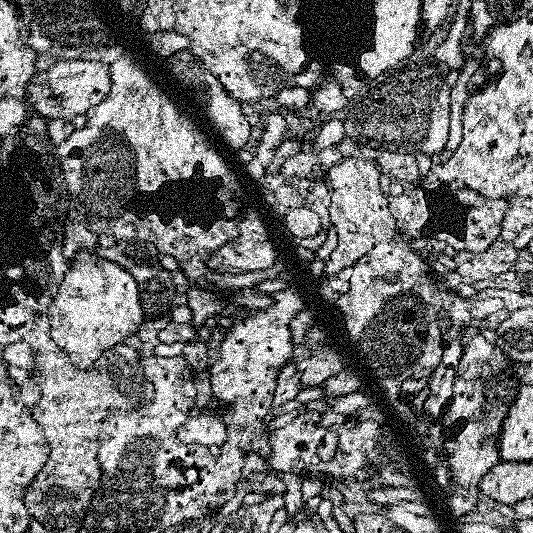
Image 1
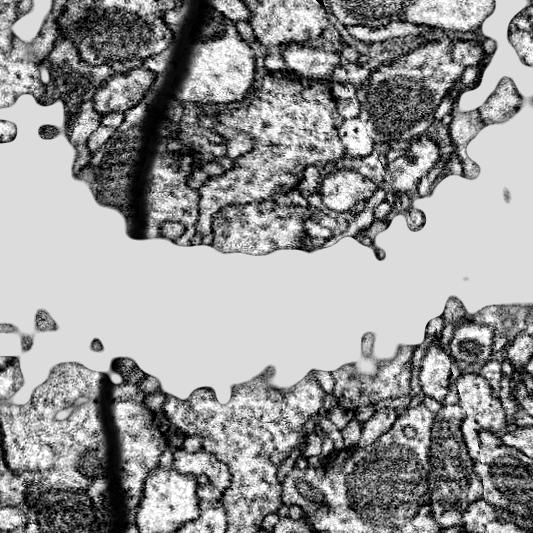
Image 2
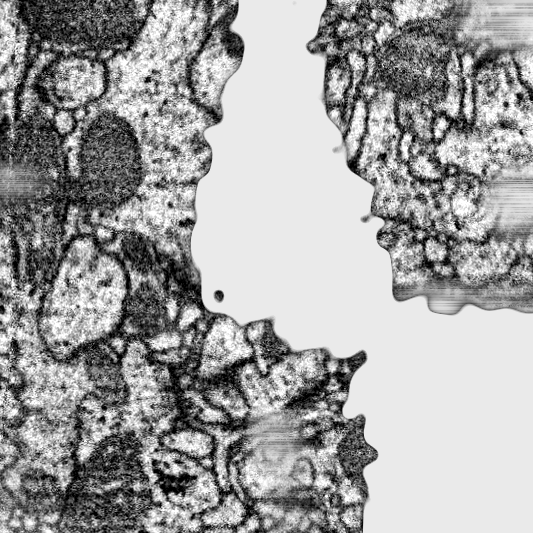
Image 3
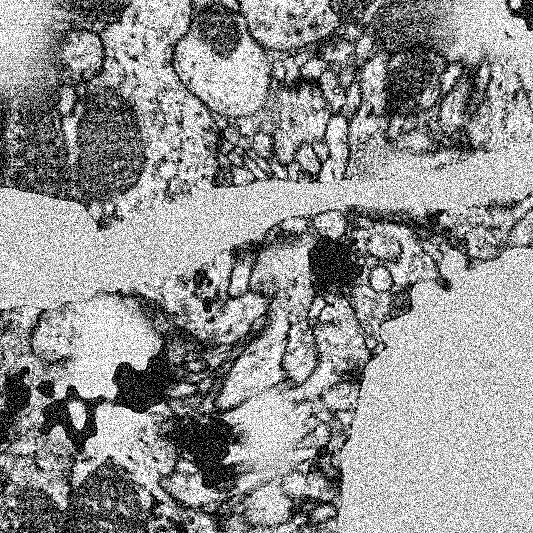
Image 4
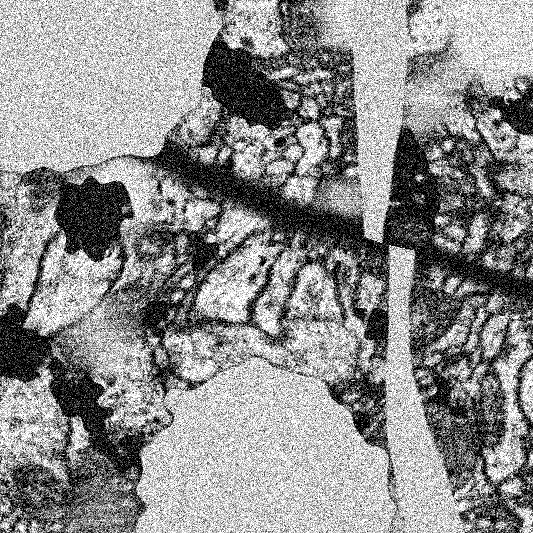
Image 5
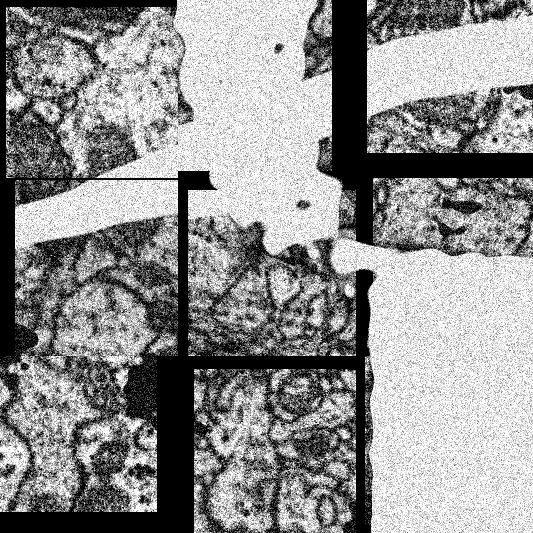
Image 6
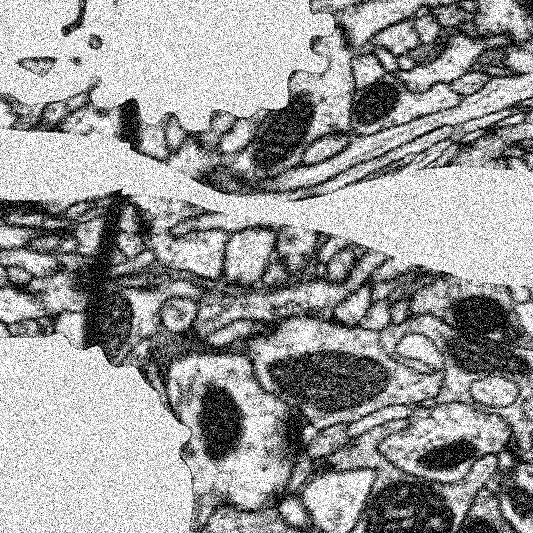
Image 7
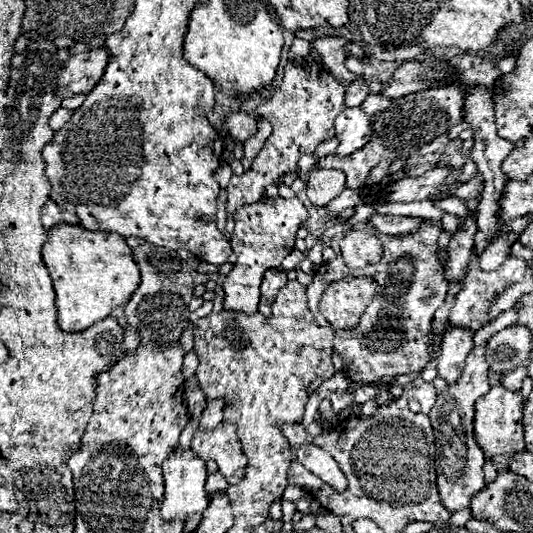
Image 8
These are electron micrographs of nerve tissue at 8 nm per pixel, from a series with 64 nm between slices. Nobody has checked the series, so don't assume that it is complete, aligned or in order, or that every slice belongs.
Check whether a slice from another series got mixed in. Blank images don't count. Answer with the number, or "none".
7

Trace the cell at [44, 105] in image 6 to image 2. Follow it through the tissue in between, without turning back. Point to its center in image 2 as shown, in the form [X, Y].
[101, 136]

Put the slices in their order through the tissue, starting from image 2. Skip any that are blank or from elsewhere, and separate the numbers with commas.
2, 8, 5, 4, 3, 1, 6

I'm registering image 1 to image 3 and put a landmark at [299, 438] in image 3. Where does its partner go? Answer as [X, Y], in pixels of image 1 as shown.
[339, 411]

